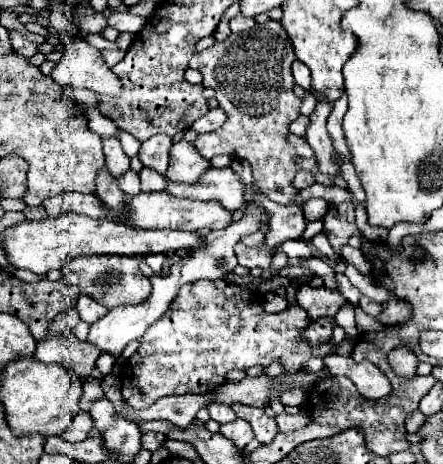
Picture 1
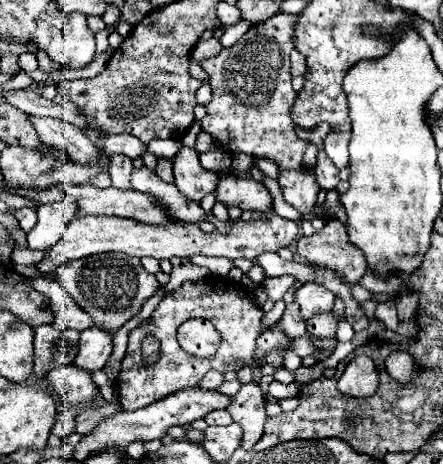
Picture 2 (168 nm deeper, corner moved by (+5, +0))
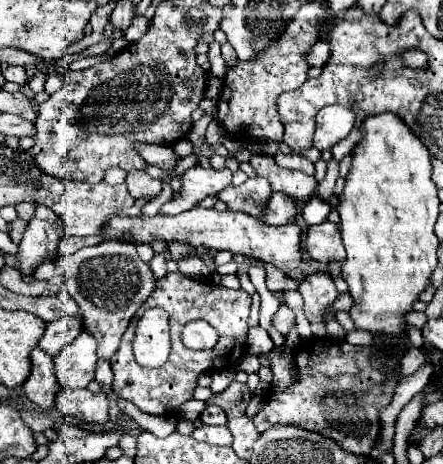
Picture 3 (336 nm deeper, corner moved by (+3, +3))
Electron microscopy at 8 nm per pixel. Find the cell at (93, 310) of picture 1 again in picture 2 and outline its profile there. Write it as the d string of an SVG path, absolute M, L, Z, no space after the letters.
M39 276L39 278L33 278L33 286L37 292L51 298L53 308L55 308L55 328L59 330L75 328L83 332L85 328L93 326L93 318L83 308L77 308L77 302L69 298L69 294L61 288L61 284Z

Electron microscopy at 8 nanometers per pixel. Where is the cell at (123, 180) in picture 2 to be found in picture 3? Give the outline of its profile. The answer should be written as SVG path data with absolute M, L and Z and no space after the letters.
M131 171L127 175L127 187L135 199L155 199L161 193L163 183L151 179L145 171Z

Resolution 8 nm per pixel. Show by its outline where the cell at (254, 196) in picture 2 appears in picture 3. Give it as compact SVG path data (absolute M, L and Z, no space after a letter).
M273 193L265 203L263 221L267 225L285 225L297 217L297 203L283 193Z

